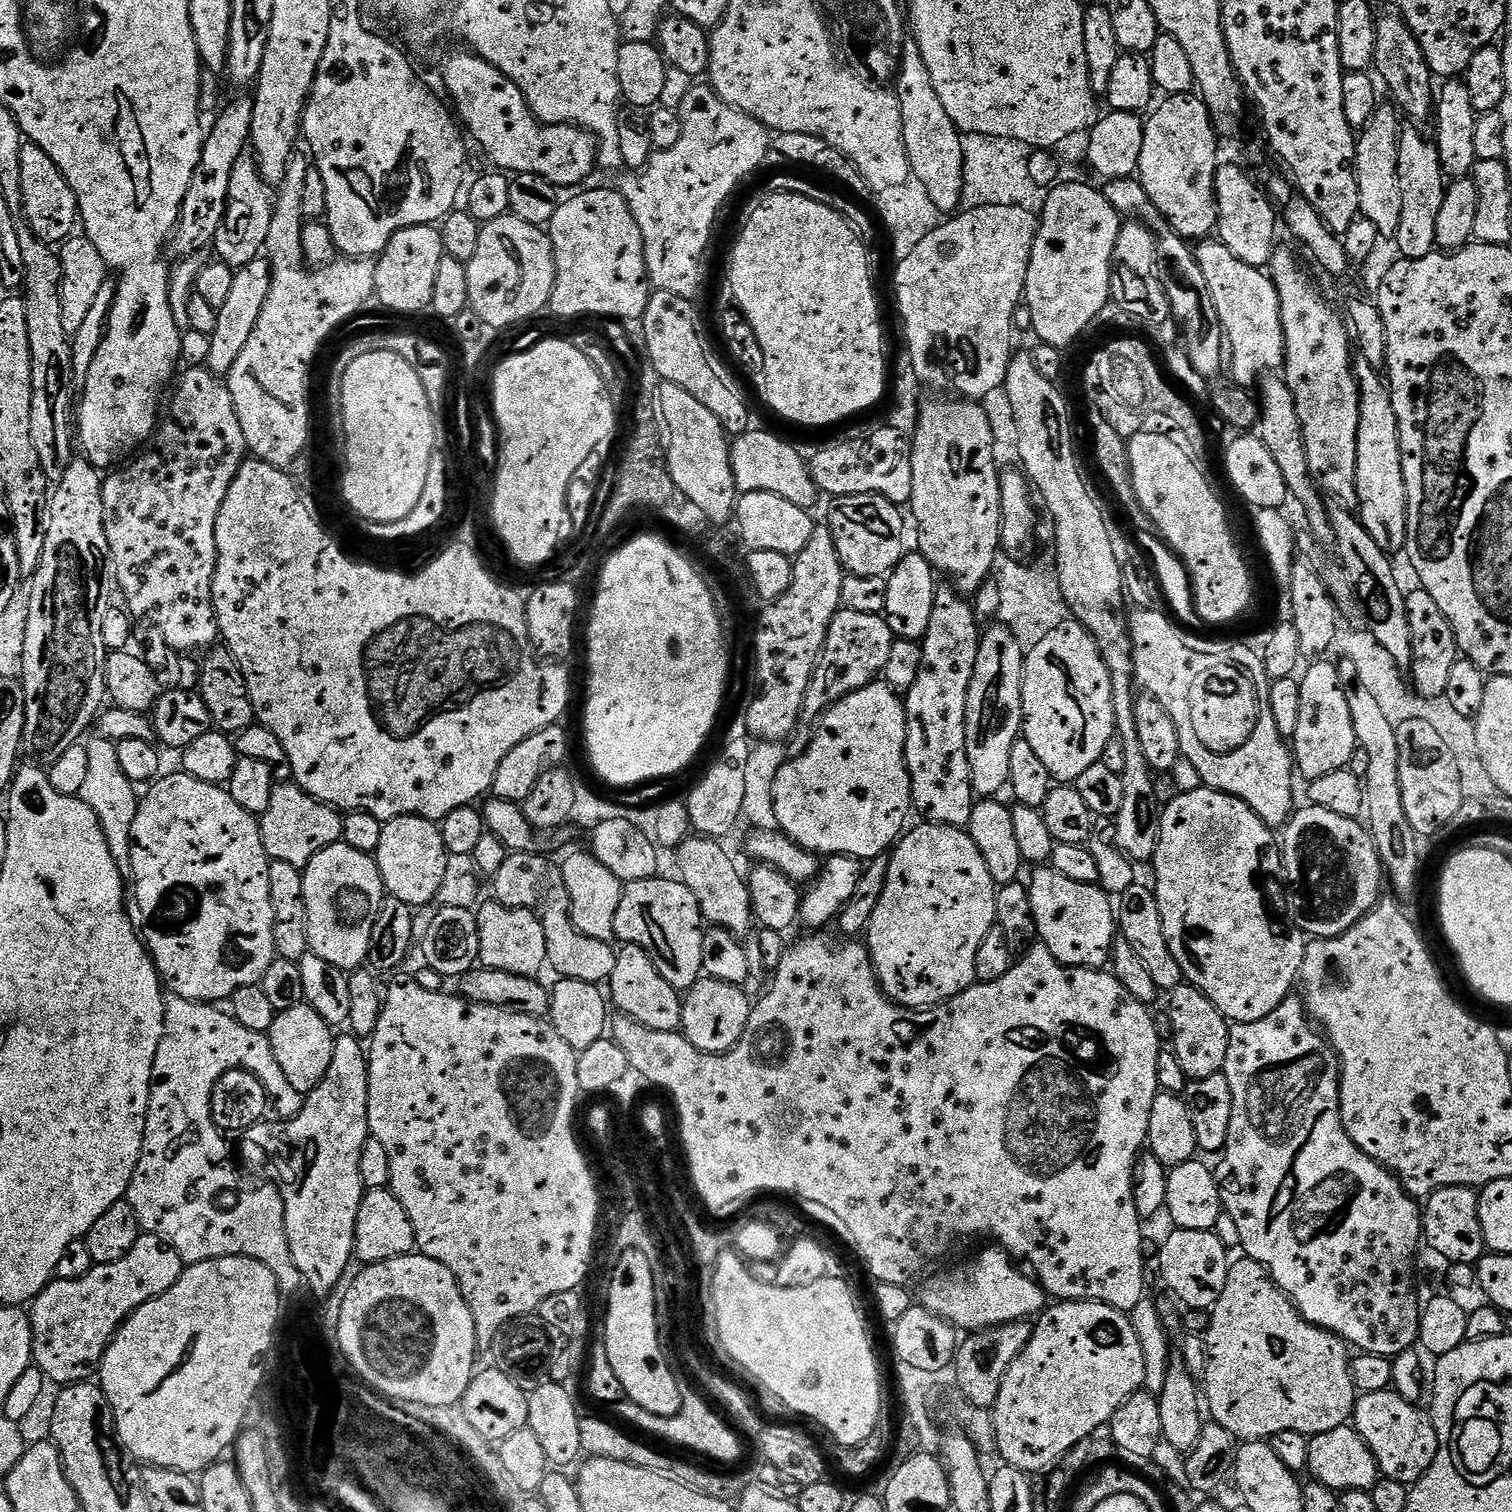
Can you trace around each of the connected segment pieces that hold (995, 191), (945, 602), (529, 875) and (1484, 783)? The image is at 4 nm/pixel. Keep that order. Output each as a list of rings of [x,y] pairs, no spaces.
[[[966,134],[961,137],[963,142],[963,198],[961,207],[968,211],[979,206],[1022,206],[1028,213],[1037,216],[1043,212],[1049,189],[1038,186],[1030,178],[1031,148],[1027,144],[1012,139],[999,139],[997,136]]]
[[[940,586],[936,589],[934,598],[934,610],[930,610],[930,626],[926,630],[922,641],[922,666],[918,670],[918,678],[914,686],[903,697],[904,713],[906,714],[906,766],[910,774],[910,786],[912,787],[912,807],[918,813],[921,812],[923,819],[929,824],[945,824],[951,828],[964,828],[970,822],[970,814],[974,803],[974,793],[970,782],[970,762],[966,758],[966,694],[970,690],[970,682],[974,678],[974,662],[978,662],[978,650],[980,649],[980,637],[982,635],[981,625],[976,618],[976,612],[971,603],[961,593],[951,586]]]
[[[539,851],[513,852],[502,862],[498,874],[490,878],[491,895],[502,906],[530,910],[542,922],[542,934],[546,934],[547,967],[553,968],[557,977],[578,982],[603,985],[614,974],[617,949],[612,944],[598,942],[598,938],[586,938],[574,926],[570,914],[570,894],[566,894],[566,882],[557,861],[539,856]]]
[[[1338,616],[1334,630],[1334,642],[1331,649],[1337,651],[1342,658],[1350,660],[1358,669],[1358,679],[1363,687],[1369,691],[1377,701],[1381,712],[1385,715],[1393,728],[1402,725],[1403,722],[1422,720],[1434,727],[1441,735],[1442,742],[1446,742],[1450,752],[1455,756],[1456,765],[1459,768],[1459,781],[1462,782],[1462,794],[1465,801],[1474,802],[1477,796],[1490,796],[1495,788],[1490,774],[1486,773],[1482,764],[1481,755],[1477,753],[1477,734],[1475,725],[1458,713],[1450,701],[1443,696],[1436,698],[1420,699],[1408,694],[1403,682],[1400,680],[1400,670],[1394,662],[1394,658],[1381,645],[1366,628],[1356,630],[1352,628],[1345,616]]]

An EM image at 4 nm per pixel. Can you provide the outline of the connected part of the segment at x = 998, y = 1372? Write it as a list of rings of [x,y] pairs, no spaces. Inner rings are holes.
[[[1015,1320],[1009,1324],[999,1324],[993,1328],[983,1328],[981,1332],[965,1335],[959,1341],[954,1361],[956,1384],[960,1387],[963,1399],[968,1404],[991,1410],[996,1404],[998,1390],[1006,1370],[1018,1358],[1018,1354],[1030,1342],[1033,1325],[1028,1320]]]

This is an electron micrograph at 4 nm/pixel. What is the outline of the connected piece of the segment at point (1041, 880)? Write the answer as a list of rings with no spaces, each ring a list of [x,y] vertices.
[[[1040,866],[1033,872],[1036,873],[1033,874],[1032,881],[1027,881],[1026,887],[1030,906],[1034,910],[1039,943],[1046,945],[1058,963],[1065,964],[1068,968],[1103,969],[1109,963],[1112,945],[1118,939],[1118,916],[1109,893],[1095,883],[1083,884],[1068,878],[1051,866]]]

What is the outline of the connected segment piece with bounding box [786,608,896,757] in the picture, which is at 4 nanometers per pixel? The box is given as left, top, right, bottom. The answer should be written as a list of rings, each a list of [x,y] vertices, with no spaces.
[[[845,608],[836,612],[831,620],[830,630],[827,631],[826,642],[817,661],[812,681],[806,690],[796,731],[792,733],[786,744],[789,757],[800,756],[808,749],[814,731],[813,725],[832,705],[846,698],[846,694],[873,683],[883,673],[895,639],[883,615],[863,614]]]

